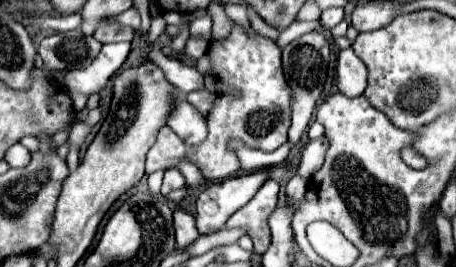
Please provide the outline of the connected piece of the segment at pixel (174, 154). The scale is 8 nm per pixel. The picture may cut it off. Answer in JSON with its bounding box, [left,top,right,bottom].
[146,26,290,180]

